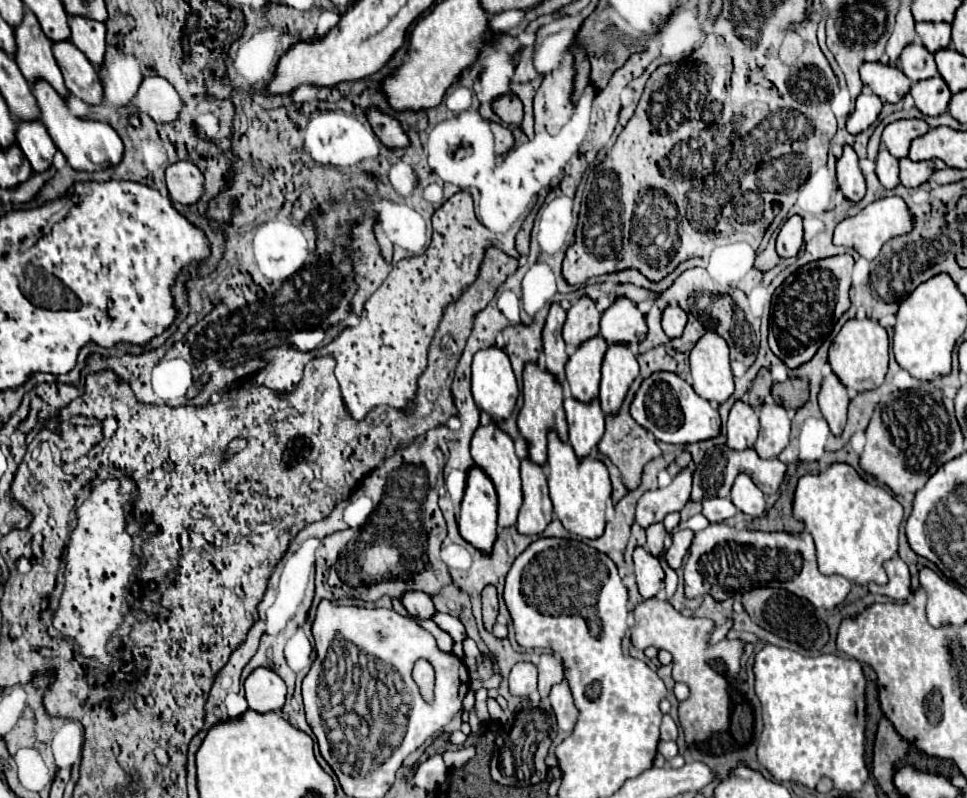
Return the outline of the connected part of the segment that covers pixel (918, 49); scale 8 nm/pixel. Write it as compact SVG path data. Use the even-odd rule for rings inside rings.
M910 43L910 47L906 47L902 51L900 69L912 83L938 75L934 55L930 51L926 51L926 47L922 47L920 43Z

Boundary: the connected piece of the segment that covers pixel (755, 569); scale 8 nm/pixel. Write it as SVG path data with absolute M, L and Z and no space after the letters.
M712 523L704 531L694 533L690 557L684 565L686 599L710 595L716 601L724 601L738 593L752 591L754 587L780 587L828 611L844 603L852 589L848 579L842 579L840 575L822 575L818 571L816 547L806 531L798 535L764 533L736 529L726 523Z

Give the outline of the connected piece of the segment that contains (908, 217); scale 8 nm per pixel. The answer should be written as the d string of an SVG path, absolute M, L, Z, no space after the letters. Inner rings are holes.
M892 195L892 197L884 197L884 199L870 203L856 217L850 217L838 223L834 231L834 243L850 247L858 251L864 259L874 261L886 241L900 237L900 235L908 235L912 229L914 229L914 219L912 219L912 213L908 211L908 205L904 203L902 197Z

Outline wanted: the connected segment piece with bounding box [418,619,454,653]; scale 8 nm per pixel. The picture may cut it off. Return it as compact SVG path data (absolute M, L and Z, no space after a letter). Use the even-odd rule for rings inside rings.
M430 619L424 621L424 623L422 623L422 621L418 621L418 623L420 623L424 629L428 629L428 631L436 637L436 643L438 643L438 649L440 649L440 651L450 653L450 649L452 649L454 643L452 643L452 637L450 637L446 631L442 631L442 629L440 629L434 621L430 621Z

